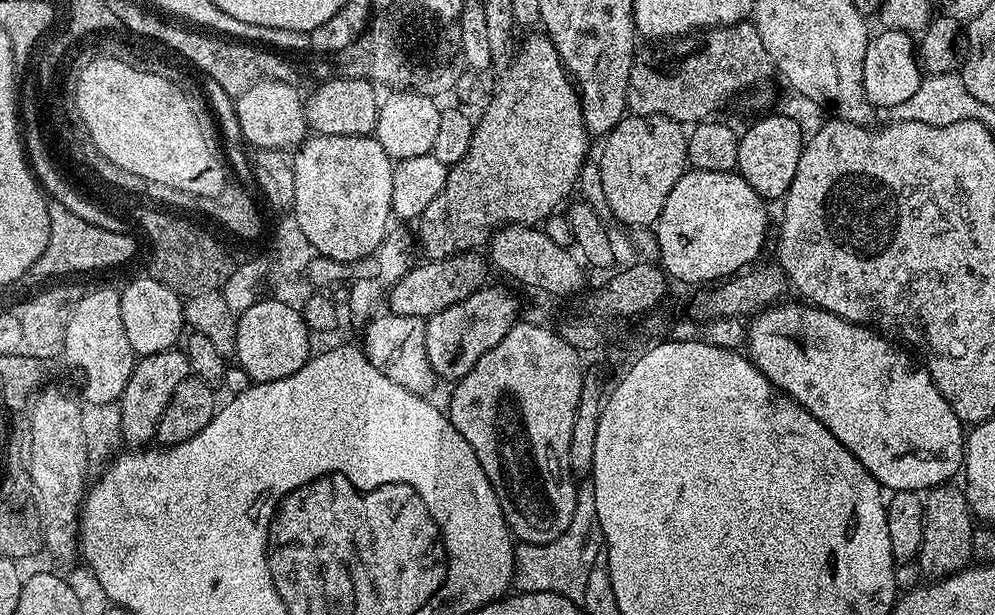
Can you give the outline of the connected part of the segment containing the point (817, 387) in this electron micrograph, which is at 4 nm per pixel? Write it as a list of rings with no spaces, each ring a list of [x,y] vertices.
[[[777,302],[772,307],[765,308],[763,312],[757,312],[755,316],[751,317],[750,323],[747,325],[746,352],[752,363],[755,364],[756,369],[775,388],[780,389],[792,400],[798,401],[807,412],[814,414],[814,418],[818,418],[818,422],[822,422],[822,426],[826,426],[826,430],[830,430],[830,434],[834,434],[834,438],[838,438],[838,442],[842,442],[842,446],[846,446],[846,450],[850,450],[850,454],[854,454],[854,458],[858,458],[858,462],[862,462],[862,466],[866,466],[868,473],[885,489],[892,492],[923,493],[925,490],[937,488],[939,484],[949,483],[953,479],[952,475],[955,472],[957,475],[964,467],[966,428],[954,414],[950,402],[946,402],[946,398],[942,398],[938,386],[934,386],[934,382],[928,371],[924,369],[923,363],[917,362],[911,355],[908,357],[903,352],[905,349],[899,343],[896,343],[897,345],[891,344],[884,337],[887,335],[881,334],[871,327],[852,324],[849,320],[844,320],[840,316],[830,314],[824,308],[817,308],[807,302],[799,302],[800,304],[784,303]]]

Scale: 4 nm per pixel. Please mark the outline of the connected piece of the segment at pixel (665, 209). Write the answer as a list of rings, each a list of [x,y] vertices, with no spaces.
[[[685,171],[684,176],[678,178],[674,190],[670,190],[670,198],[666,198],[666,206],[662,206],[662,214],[654,225],[660,247],[659,263],[673,281],[700,284],[696,286],[708,286],[737,275],[747,269],[753,263],[751,260],[764,248],[764,239],[768,236],[768,212],[764,207],[764,197],[759,196],[750,182],[746,182],[735,171]]]

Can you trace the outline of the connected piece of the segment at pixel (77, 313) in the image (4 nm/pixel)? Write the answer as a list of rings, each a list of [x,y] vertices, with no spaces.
[[[96,288],[93,292],[91,290],[85,291],[78,306],[74,306],[74,310],[68,313],[66,342],[62,356],[84,375],[83,399],[87,403],[102,404],[119,401],[127,384],[127,379],[131,376],[134,353],[130,346],[130,338],[126,338],[126,326],[122,326],[122,306],[120,305],[120,292],[117,289]]]

